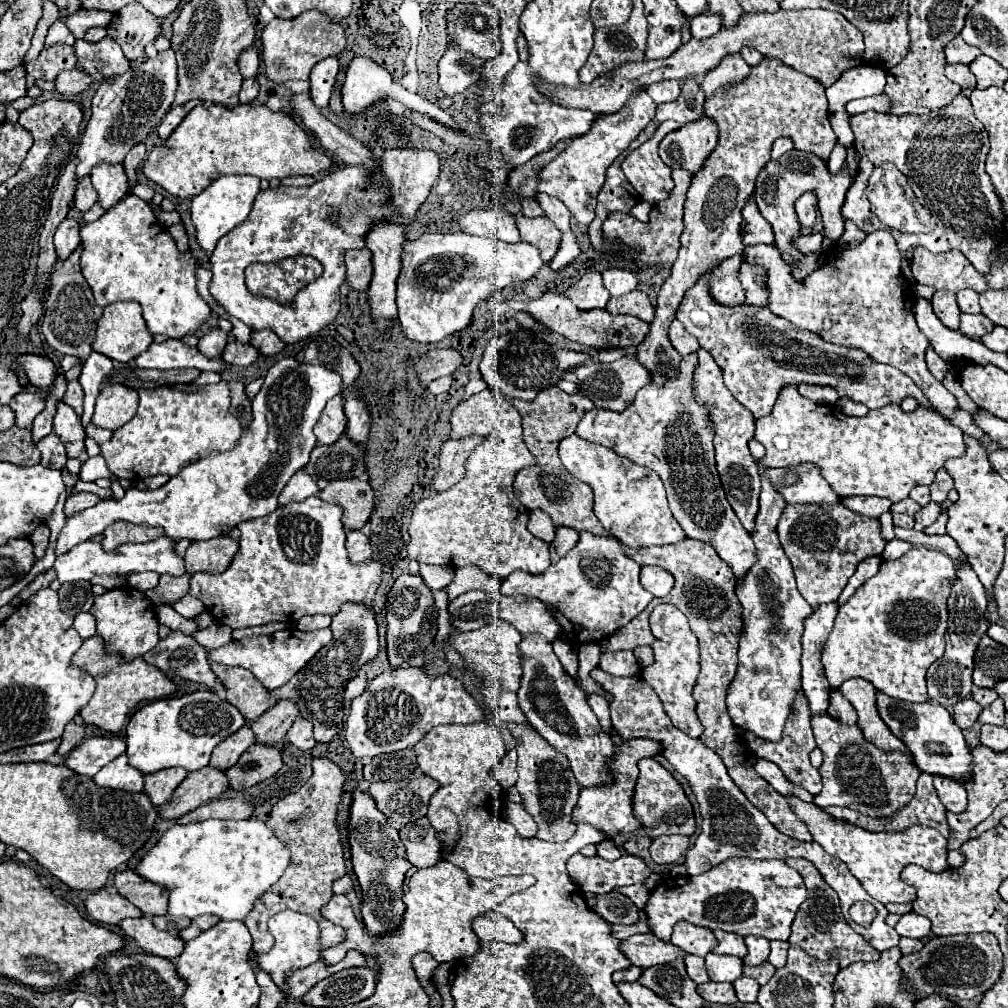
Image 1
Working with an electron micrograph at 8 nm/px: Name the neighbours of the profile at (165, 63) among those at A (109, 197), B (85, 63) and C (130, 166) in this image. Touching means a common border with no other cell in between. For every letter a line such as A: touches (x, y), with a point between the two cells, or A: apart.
A: touches (102, 163)
B: touches (115, 76)
C: touches (131, 148)

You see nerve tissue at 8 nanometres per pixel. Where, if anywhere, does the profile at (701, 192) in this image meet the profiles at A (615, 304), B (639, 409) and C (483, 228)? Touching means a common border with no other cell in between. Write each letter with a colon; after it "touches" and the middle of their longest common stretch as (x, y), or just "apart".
A: touches (654, 310)
B: touches (672, 379)
C: apart

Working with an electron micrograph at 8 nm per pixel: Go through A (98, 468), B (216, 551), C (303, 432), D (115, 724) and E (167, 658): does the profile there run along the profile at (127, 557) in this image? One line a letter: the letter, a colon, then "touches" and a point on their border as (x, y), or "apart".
A: apart
B: touches (184, 565)
C: touches (72, 547)
D: apart
E: apart

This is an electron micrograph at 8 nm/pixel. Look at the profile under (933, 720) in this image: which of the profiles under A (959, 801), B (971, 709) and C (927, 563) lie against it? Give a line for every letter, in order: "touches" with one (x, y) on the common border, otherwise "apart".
A: touches (950, 777)
B: touches (956, 723)
C: touches (900, 699)

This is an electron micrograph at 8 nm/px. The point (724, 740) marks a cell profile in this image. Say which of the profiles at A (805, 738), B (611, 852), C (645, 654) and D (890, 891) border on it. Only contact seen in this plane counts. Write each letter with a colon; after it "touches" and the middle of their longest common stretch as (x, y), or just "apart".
A: touches (748, 747)
B: apart
C: touches (640, 645)
D: touches (798, 817)

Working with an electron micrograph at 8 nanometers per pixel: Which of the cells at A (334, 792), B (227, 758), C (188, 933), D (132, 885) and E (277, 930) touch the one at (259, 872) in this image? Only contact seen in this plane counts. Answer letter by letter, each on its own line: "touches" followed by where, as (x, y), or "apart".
A: touches (281, 874)
B: apart
C: touches (208, 913)
D: touches (157, 885)
E: apart

